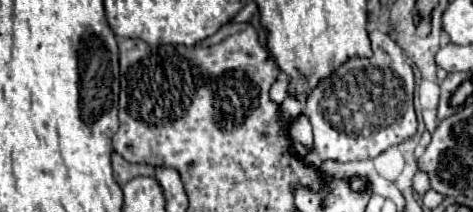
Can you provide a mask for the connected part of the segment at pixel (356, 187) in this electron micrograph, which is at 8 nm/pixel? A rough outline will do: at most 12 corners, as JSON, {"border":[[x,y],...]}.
{"border":[[361,175],[349,177],[349,187],[355,193],[371,189]]}

